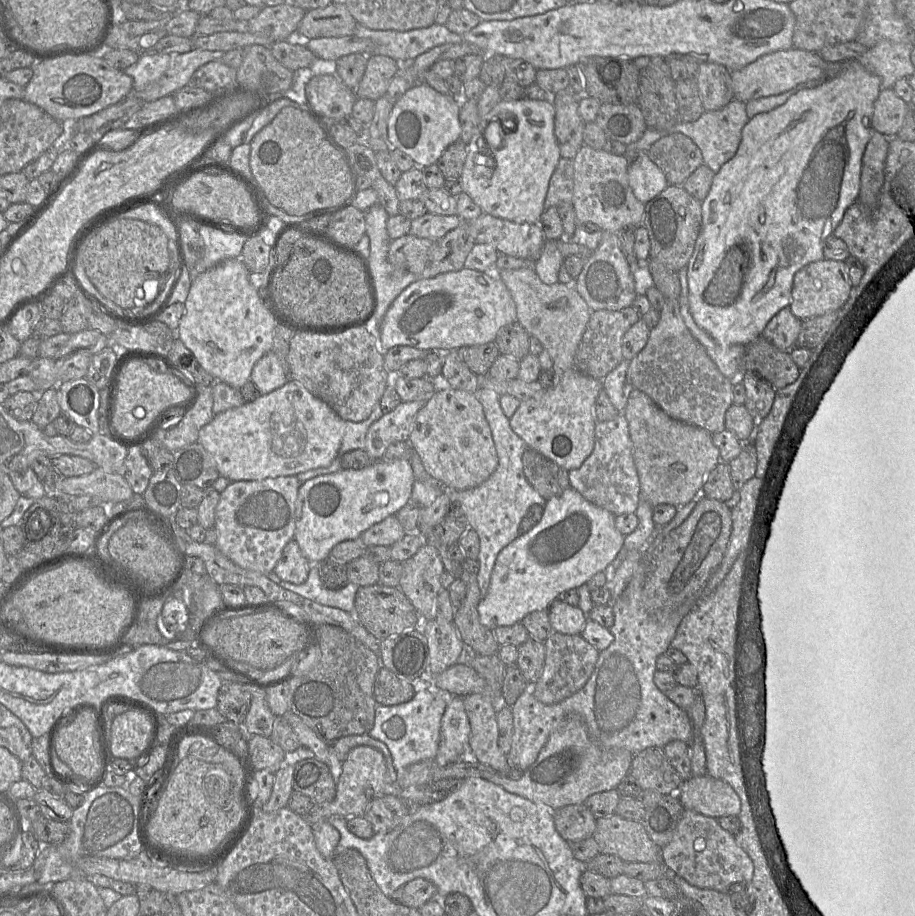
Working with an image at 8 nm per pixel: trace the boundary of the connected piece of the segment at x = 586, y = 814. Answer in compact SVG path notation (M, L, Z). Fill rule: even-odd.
M584 804L565 806L553 816L557 832L569 843L592 837L596 829L597 819Z

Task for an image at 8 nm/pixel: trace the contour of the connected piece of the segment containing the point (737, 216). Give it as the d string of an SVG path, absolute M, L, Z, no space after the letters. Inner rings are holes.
M858 60L843 62L842 70L837 76L818 87L798 91L784 104L769 112L757 114L744 126L736 154L715 174L709 193L702 202L701 229L687 265L690 313L695 323L721 345L747 345L760 337L770 319L791 304L792 285L796 272L810 263L823 259L825 240L833 234L847 208L858 198L862 156L873 131L871 118L880 86L880 78L868 71Z

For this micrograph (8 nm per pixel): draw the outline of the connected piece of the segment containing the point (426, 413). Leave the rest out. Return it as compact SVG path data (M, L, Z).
M441 384L435 394L418 411L409 436L409 443L422 461L426 472L443 488L465 490L483 483L495 471L498 455L483 407L472 392Z

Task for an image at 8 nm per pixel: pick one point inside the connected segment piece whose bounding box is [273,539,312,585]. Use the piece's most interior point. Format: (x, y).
(293, 567)

